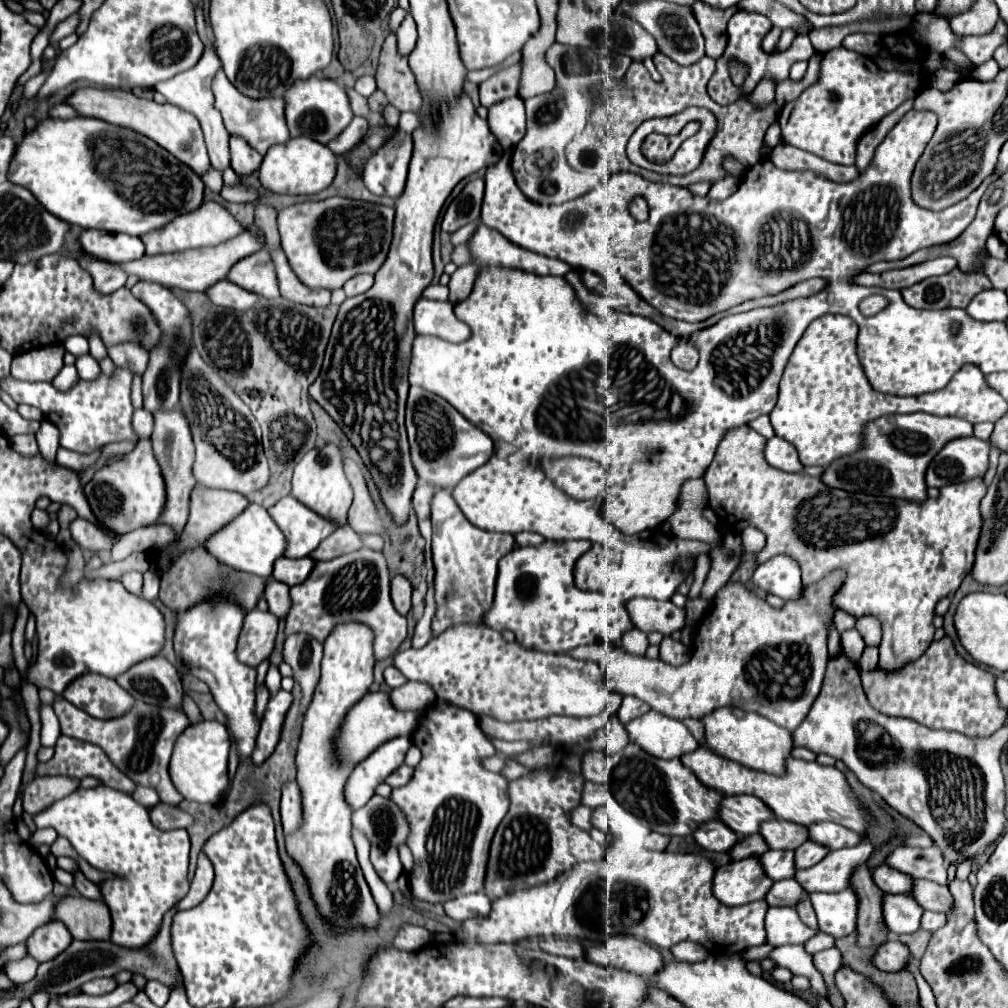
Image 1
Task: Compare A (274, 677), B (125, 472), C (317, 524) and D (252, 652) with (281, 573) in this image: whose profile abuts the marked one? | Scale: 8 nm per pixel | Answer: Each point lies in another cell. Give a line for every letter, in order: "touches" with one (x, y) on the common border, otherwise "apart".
A: apart
B: apart
C: touches (295, 558)
D: apart

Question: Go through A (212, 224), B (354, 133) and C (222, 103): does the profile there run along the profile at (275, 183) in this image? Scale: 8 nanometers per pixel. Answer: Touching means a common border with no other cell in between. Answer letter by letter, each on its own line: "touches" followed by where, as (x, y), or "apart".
A: apart
B: touches (330, 150)
C: touches (276, 144)

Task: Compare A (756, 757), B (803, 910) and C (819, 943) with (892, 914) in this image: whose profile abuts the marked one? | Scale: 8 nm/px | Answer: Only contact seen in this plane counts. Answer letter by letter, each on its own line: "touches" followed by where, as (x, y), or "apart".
A: apart
B: apart
C: apart

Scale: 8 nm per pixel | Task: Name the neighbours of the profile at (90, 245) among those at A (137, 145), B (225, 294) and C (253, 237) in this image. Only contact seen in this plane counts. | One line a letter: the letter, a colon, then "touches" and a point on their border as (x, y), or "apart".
A: touches (110, 232)
B: apart
C: touches (131, 260)

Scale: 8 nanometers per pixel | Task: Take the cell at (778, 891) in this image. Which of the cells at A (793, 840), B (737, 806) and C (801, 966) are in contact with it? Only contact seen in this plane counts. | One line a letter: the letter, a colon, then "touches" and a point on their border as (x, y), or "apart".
A: apart
B: apart
C: apart

